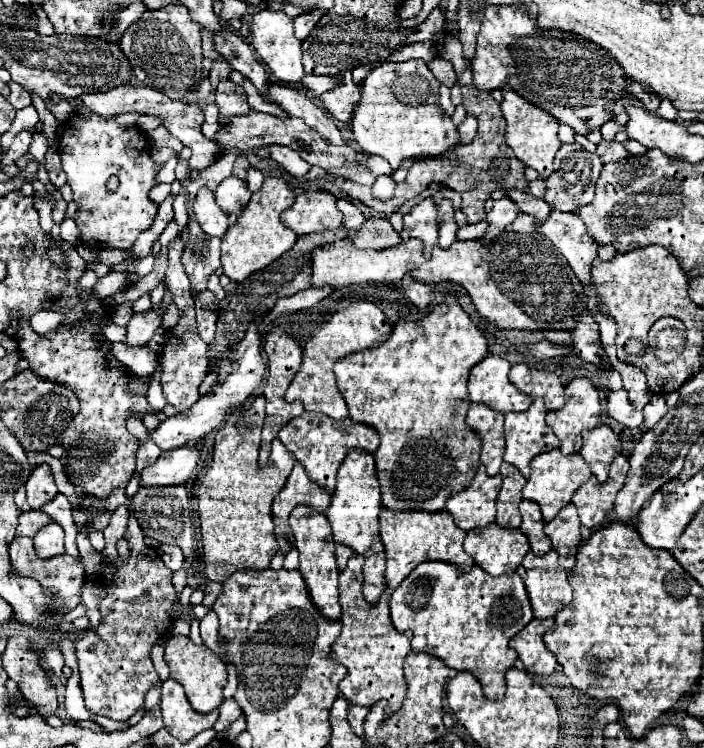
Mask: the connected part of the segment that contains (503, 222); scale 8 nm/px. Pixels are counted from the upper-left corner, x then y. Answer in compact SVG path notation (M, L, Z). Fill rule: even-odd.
M504 197L500 201L494 201L492 211L486 215L488 229L486 229L486 235L482 239L492 241L494 237L498 237L506 229L506 225L510 225L516 219L518 213L520 213L520 209L518 209L516 201L508 199L508 197Z

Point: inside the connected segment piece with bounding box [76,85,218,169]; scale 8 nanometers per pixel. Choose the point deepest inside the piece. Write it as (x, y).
(183, 120)

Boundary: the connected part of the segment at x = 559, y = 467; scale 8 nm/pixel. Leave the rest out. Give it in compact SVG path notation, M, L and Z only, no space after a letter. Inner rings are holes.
M550 449L550 451L542 453L542 455L536 455L532 459L532 463L530 463L530 469L532 469L532 475L530 475L528 483L522 489L522 497L540 505L546 523L552 521L556 517L556 513L566 503L570 503L570 497L574 495L574 491L592 477L590 465L580 457L580 453L562 455L560 449Z

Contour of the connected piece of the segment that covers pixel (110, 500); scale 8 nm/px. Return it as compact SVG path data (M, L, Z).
M114 489L112 495L106 497L106 509L108 509L108 511L114 511L118 505L126 505L126 507L132 511L132 503L126 499L124 489Z

